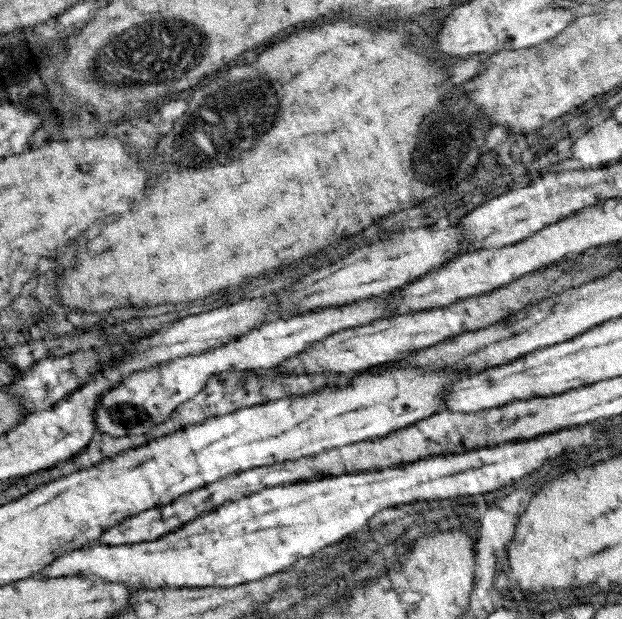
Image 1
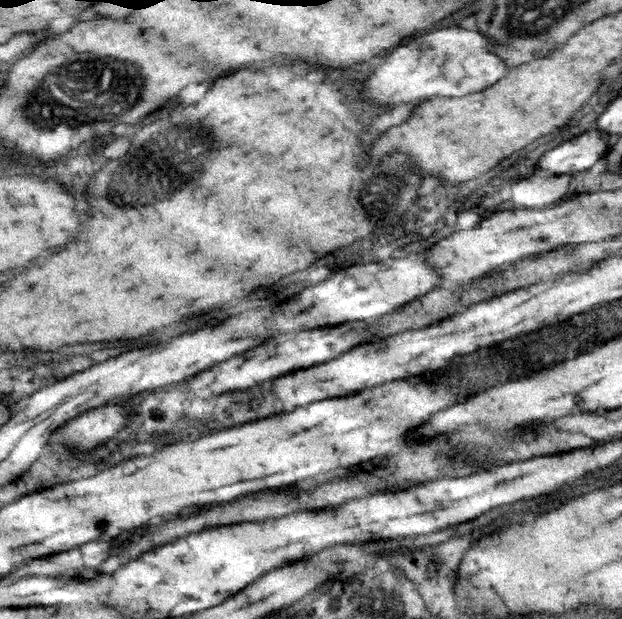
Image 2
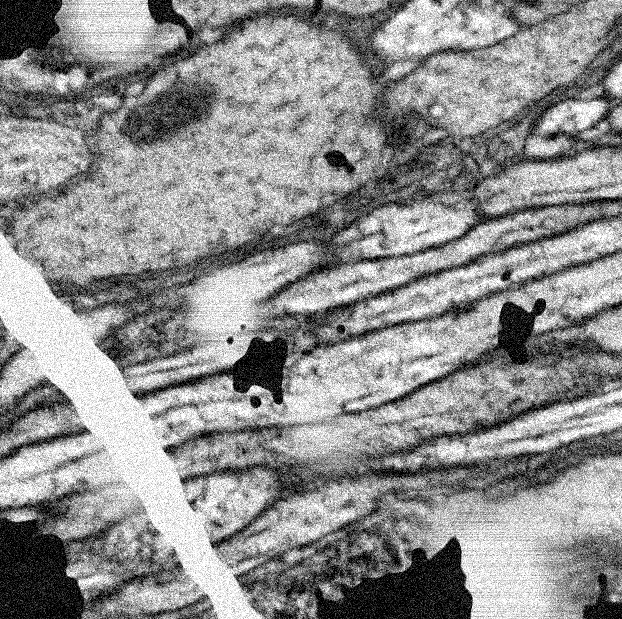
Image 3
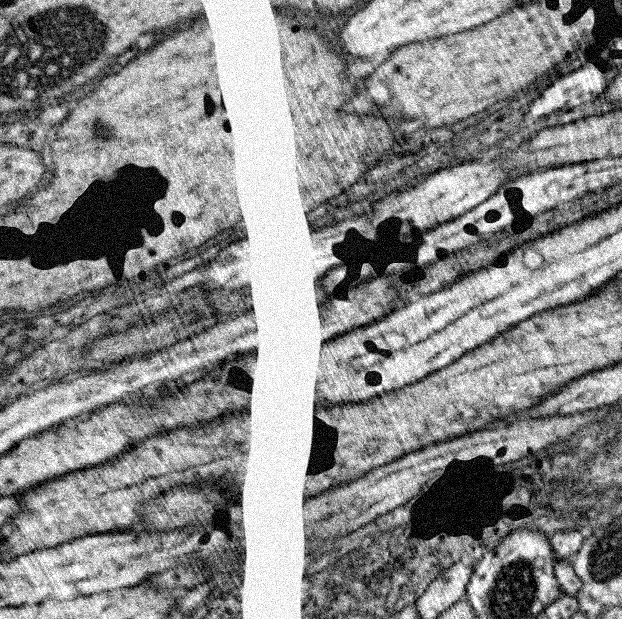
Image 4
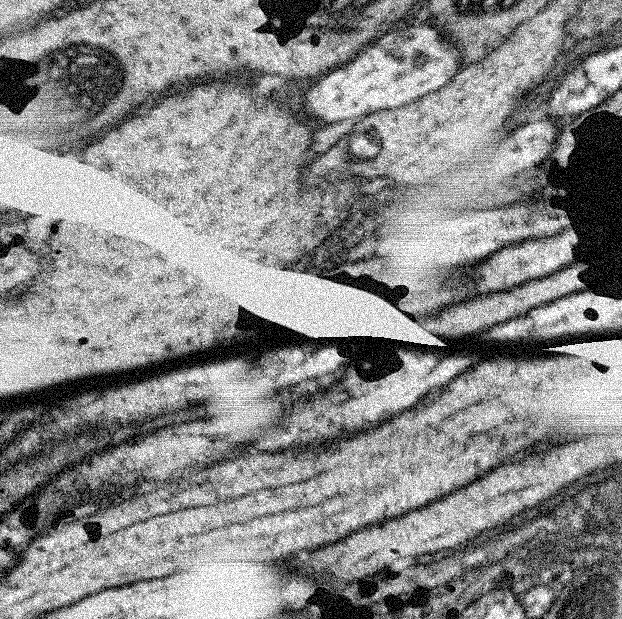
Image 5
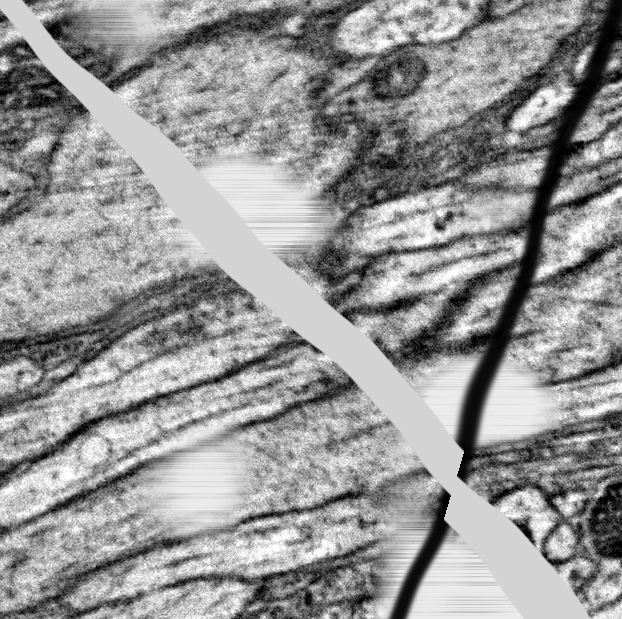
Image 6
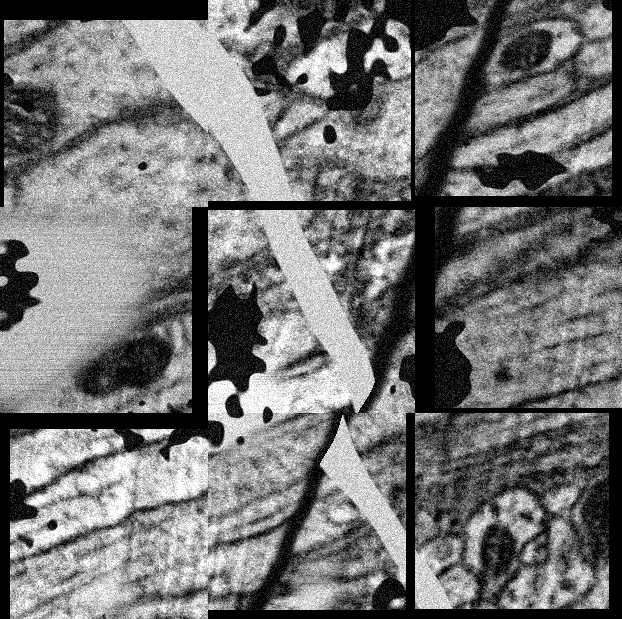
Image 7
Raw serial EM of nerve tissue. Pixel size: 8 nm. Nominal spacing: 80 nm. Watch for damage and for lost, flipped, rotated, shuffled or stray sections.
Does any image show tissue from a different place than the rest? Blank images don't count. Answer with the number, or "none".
none

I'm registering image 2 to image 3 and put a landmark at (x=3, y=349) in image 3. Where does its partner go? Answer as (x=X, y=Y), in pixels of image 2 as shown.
(x=23, y=392)

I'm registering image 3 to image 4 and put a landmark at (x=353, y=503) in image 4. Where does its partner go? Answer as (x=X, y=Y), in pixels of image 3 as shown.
(x=316, y=513)

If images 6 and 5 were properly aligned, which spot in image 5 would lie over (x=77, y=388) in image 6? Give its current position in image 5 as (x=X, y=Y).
(x=68, y=408)

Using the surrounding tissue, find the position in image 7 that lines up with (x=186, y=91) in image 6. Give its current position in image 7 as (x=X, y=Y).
(x=132, y=160)

